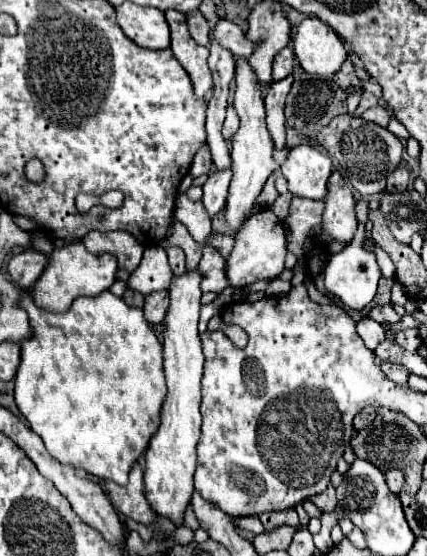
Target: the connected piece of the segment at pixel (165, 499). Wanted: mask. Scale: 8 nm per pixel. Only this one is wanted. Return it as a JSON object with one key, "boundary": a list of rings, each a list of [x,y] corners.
{"boundary":[[[198,270],[174,278],[170,308],[164,320],[164,374],[168,394],[160,410],[160,426],[144,454],[144,490],[150,506],[160,516],[168,516],[178,526],[194,492],[192,476],[196,468],[196,444],[200,438],[200,380],[204,354],[198,336],[200,314],[200,276]]]}

